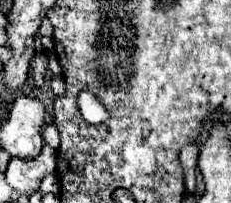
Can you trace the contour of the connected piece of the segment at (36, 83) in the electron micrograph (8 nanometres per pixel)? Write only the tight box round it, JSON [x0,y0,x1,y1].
[31,51,47,87]

